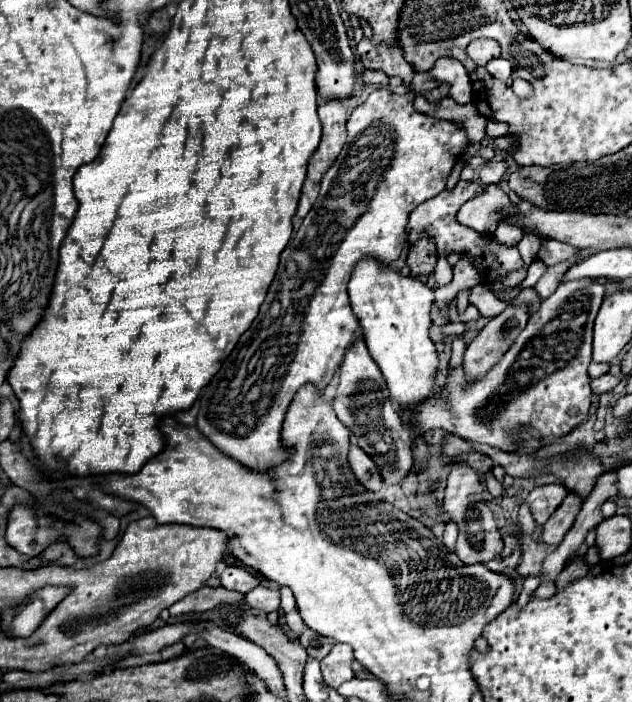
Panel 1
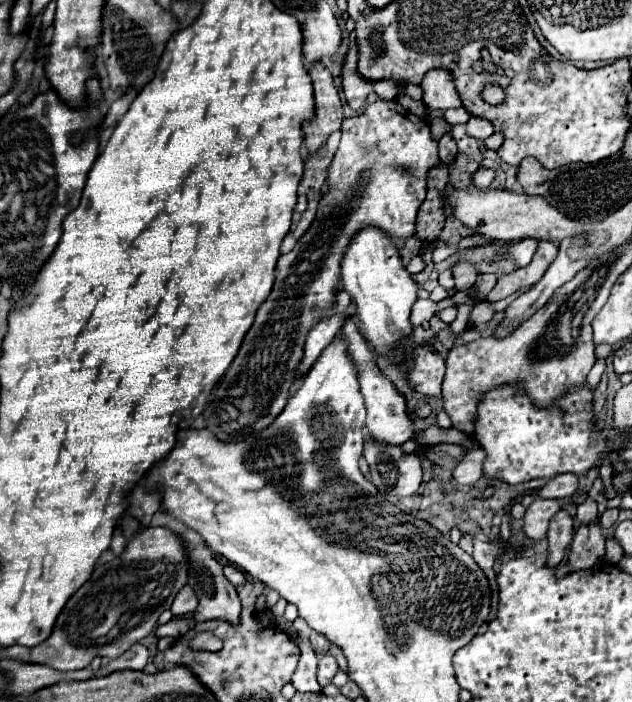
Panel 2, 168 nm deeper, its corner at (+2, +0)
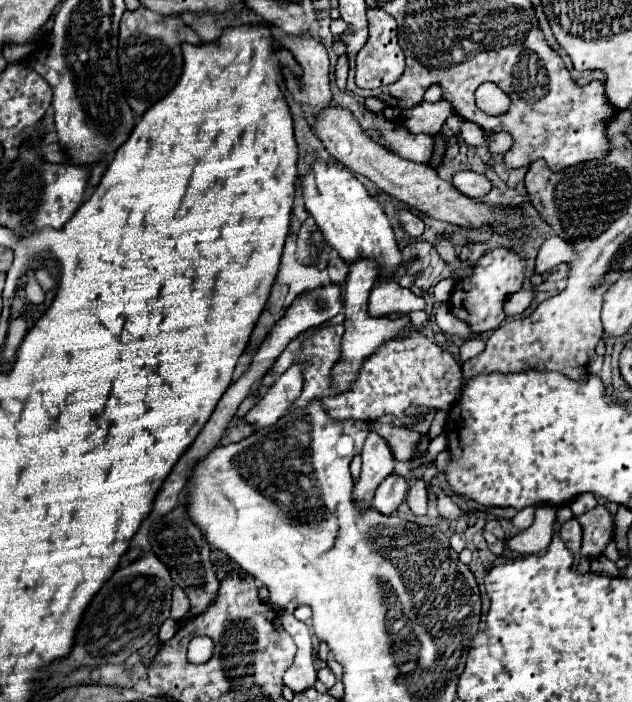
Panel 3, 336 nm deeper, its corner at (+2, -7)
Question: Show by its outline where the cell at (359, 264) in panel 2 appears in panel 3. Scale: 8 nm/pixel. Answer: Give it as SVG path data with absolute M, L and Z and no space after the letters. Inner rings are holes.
M313 162L299 186L305 210L315 218L325 240L347 264L359 258L379 262L381 278L391 274L401 264L401 252L397 248L389 218L385 216L377 198L353 172L339 166L337 162Z

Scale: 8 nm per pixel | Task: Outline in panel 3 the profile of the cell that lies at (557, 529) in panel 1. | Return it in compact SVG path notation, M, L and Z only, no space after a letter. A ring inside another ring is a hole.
M571 518L569 522L565 522L561 526L561 538L573 554L579 552L579 548L581 548L581 526L575 518Z

